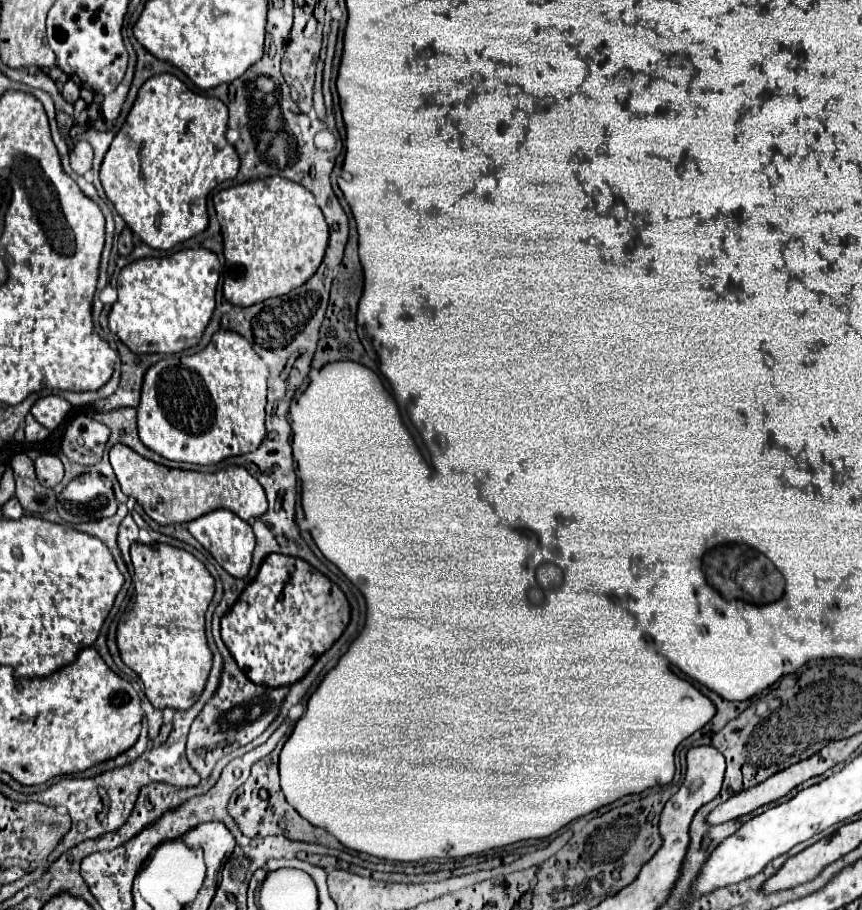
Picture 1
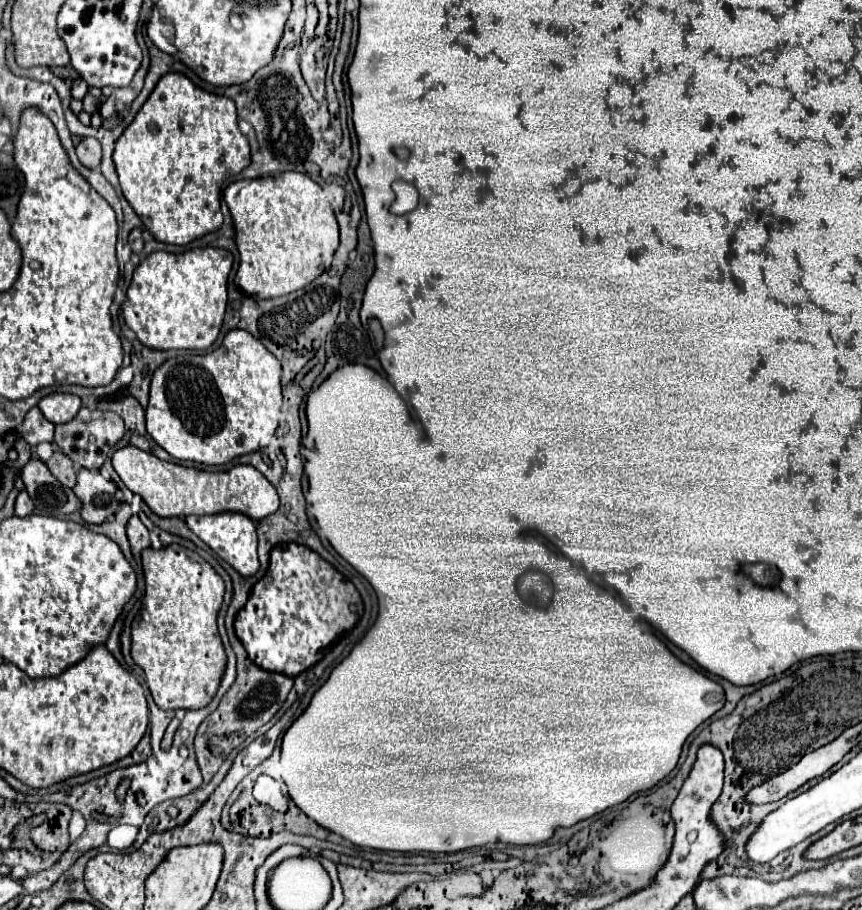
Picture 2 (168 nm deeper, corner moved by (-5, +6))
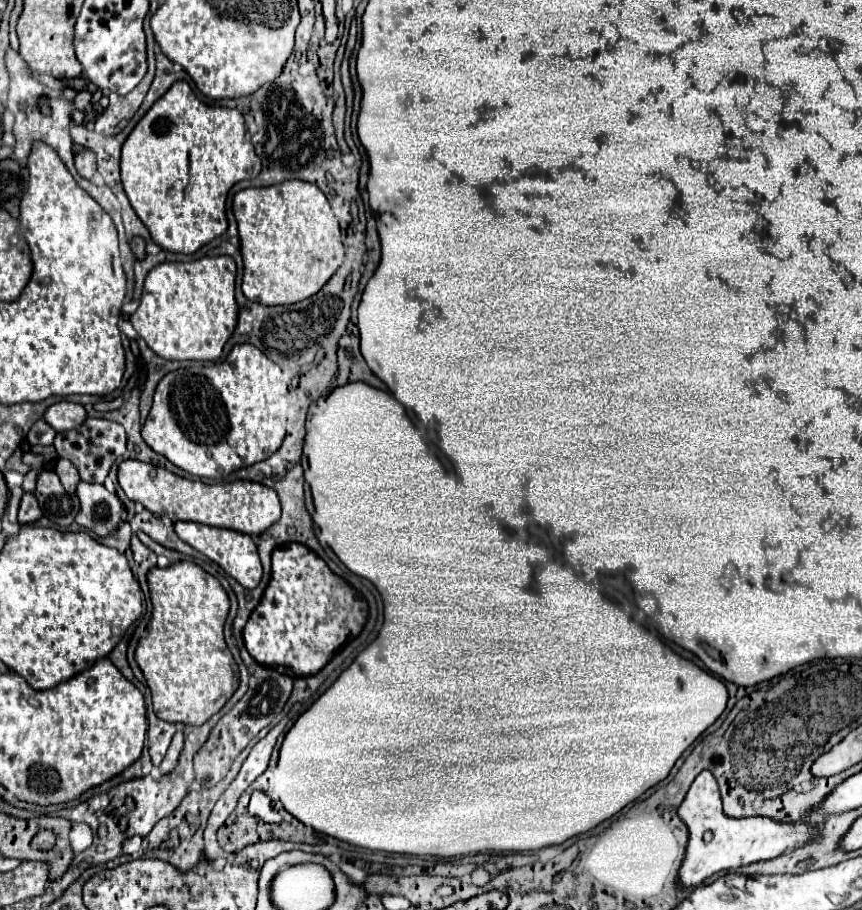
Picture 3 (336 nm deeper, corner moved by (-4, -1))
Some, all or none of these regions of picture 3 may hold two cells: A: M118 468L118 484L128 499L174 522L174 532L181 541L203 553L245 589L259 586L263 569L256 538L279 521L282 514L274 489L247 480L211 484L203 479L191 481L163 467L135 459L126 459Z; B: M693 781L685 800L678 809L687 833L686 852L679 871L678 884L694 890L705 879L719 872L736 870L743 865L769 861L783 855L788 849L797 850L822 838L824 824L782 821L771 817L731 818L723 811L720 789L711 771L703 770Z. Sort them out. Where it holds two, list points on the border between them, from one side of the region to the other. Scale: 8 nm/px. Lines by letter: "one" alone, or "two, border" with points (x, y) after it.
A: two, border (174, 522), (182, 519), (196, 521), (210, 526), (238, 530), (255, 538)
B: one

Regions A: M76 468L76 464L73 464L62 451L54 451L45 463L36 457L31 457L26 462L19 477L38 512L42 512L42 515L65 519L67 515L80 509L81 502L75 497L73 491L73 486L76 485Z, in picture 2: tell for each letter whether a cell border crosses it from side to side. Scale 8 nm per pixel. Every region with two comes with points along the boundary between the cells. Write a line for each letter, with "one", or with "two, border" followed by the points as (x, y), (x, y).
A: two, border (45, 462), (47, 469), (65, 487), (72, 489)

